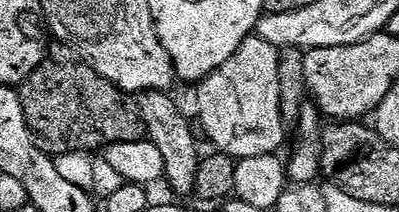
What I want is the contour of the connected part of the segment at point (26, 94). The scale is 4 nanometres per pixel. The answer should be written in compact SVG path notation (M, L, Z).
M80 55L74 57L45 56L44 61L19 86L20 102L26 115L26 123L39 149L59 159L67 153L99 154L109 145L143 141L148 136L147 125L139 113L137 102L129 94L115 86L109 79L88 65Z

